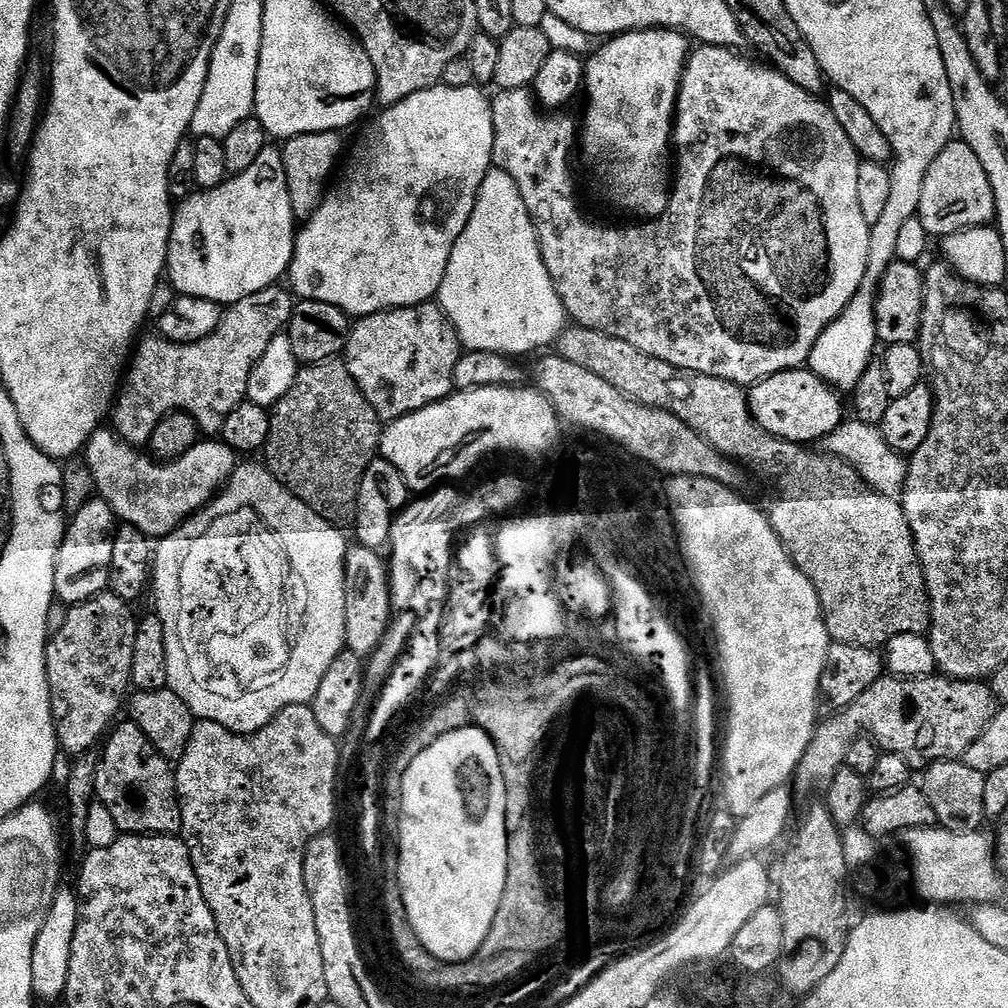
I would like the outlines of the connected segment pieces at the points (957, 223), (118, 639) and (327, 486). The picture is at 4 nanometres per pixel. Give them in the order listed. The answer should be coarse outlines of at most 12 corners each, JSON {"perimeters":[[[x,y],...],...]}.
{"perimeters":[[[954,138],[922,182],[929,237],[987,225],[992,187],[978,154]],[[133,605],[68,609],[46,674],[56,743],[91,753],[132,683]],[[343,359],[301,367],[262,463],[351,525],[380,415]]]}

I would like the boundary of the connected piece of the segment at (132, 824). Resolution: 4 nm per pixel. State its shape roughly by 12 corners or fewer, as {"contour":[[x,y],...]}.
{"contour":[[131,722],[96,760],[95,799],[133,836],[180,832],[173,765]]}

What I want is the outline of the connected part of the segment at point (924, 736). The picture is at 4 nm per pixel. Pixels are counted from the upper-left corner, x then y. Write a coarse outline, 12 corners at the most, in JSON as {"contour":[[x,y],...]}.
{"contour":[[884,674],[817,727],[794,784],[827,789],[865,734],[955,760],[997,711],[982,680]]}

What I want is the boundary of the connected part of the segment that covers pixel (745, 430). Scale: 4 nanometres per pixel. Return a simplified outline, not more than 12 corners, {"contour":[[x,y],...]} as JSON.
{"contour":[[579,326],[554,348],[780,497],[835,643],[927,633],[899,499],[756,425],[739,384]]}

